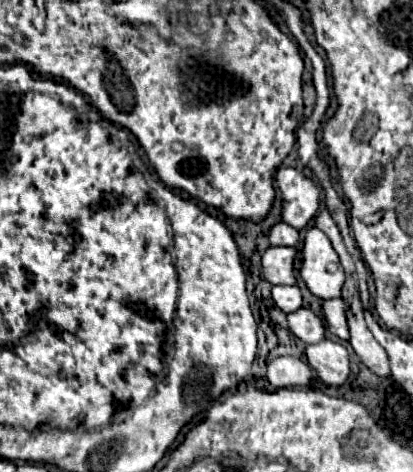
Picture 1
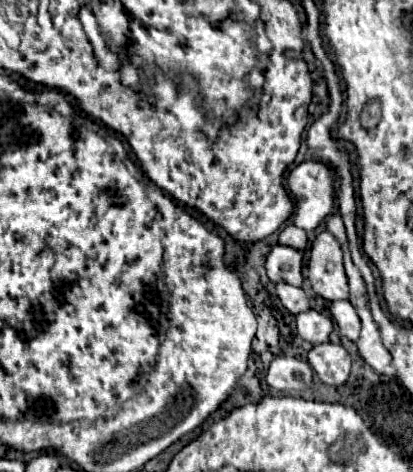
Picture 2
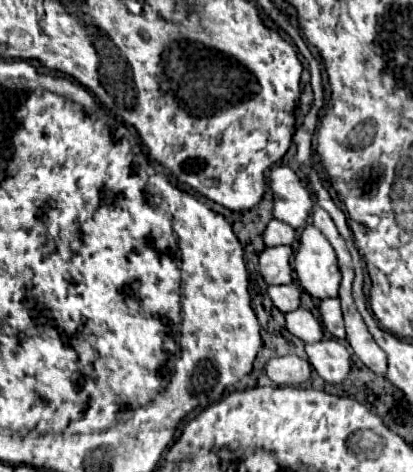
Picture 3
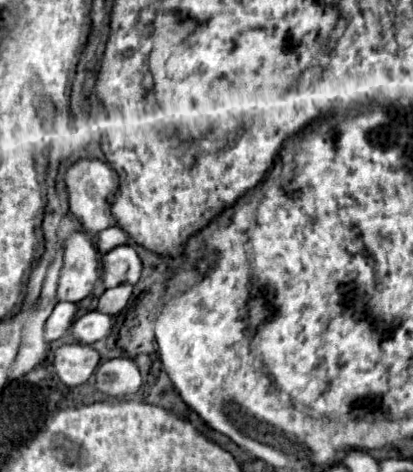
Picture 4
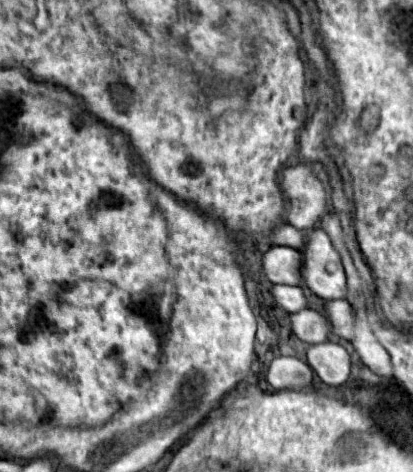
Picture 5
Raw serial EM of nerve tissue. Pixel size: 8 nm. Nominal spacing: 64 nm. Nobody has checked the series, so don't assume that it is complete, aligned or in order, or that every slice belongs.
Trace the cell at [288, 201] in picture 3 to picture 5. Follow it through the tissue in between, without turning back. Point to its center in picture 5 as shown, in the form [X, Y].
[308, 196]

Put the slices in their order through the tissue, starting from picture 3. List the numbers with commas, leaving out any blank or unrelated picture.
3, 1, 5, 2, 4

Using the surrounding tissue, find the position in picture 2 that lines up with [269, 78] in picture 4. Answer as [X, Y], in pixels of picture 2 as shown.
[148, 78]

